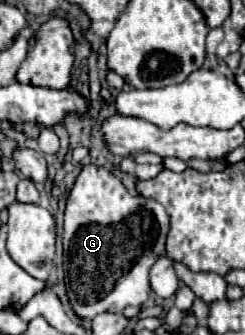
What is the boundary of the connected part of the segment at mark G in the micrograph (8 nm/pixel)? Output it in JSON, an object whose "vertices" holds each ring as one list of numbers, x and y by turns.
{"vertices":[[86,165,68,195,64,217,64,283,74,313,82,319,92,319,104,311,122,313,128,305,140,307,150,295,148,269,154,265,156,257,166,253,164,243,168,229,168,213,156,199,132,195,126,191,122,181,104,167]]}

